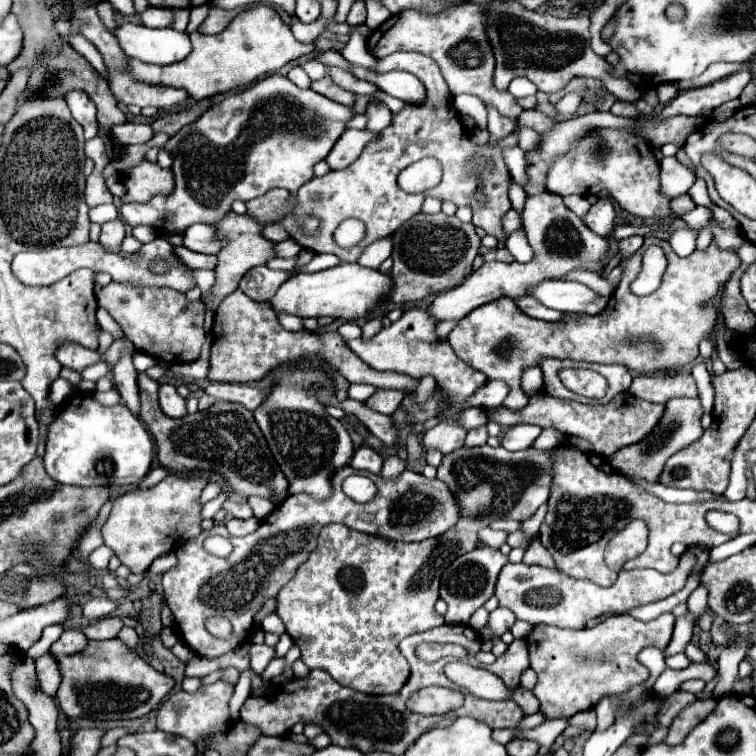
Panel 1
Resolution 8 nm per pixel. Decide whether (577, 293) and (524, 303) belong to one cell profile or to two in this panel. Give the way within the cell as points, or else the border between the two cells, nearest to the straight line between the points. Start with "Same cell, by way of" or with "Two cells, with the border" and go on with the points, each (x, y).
Two cells, with the border (527, 295), (537, 298), (544, 306), (547, 306), (548, 308), (559, 310), (561, 313), (568, 314)

